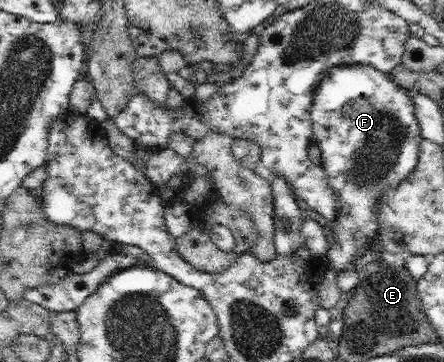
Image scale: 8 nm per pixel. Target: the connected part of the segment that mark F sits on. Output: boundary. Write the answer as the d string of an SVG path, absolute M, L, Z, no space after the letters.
M354 64L354 65L342 65L340 67L333 67L322 80L319 82L319 86L315 89L313 95L313 103L311 104L311 118L313 123L313 140L319 146L321 150L321 167L325 170L326 180L328 185L332 187L334 195L338 197L340 201L339 213L329 222L329 226L334 233L335 242L329 247L327 252L327 261L329 266L337 273L340 270L346 270L346 268L352 268L353 265L357 265L359 258L366 251L366 244L376 239L378 235L378 204L383 200L385 193L391 192L396 189L404 180L407 180L410 176L410 172L414 172L414 168L418 164L418 156L420 154L420 143L423 136L421 135L420 124L415 118L414 101L409 96L409 92L403 87L401 88L396 82L393 82L389 78L389 73L378 71L376 68L370 67L368 64Z

